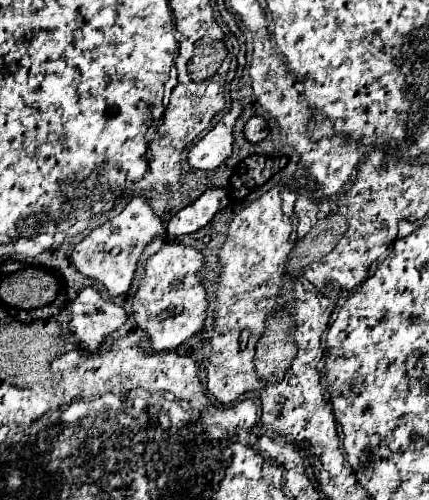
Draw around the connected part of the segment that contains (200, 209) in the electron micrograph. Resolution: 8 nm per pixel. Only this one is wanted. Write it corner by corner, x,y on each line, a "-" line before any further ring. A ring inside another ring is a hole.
211,188
211,190
207,190
195,202
191,202
183,210
179,210
169,220
169,224
167,224
167,236
175,238
175,236
185,236
185,234
197,232
199,228
203,228
215,216
217,210
225,208
227,204
229,204
227,190
223,190
223,188

